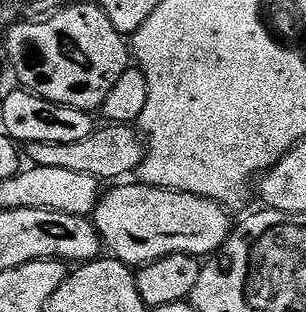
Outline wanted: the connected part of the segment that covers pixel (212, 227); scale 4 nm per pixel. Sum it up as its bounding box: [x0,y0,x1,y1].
[91,184,231,268]

